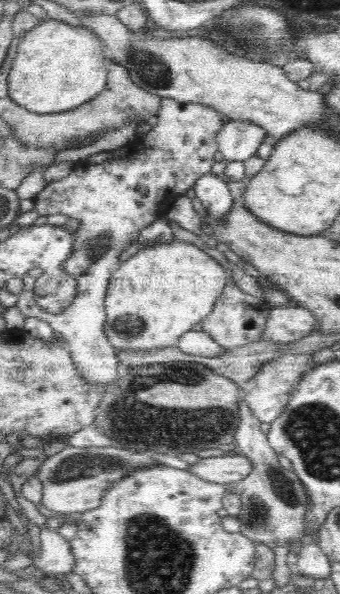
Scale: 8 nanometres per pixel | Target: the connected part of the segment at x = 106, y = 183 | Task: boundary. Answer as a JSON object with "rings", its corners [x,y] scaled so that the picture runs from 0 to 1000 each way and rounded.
{"rings":[[[479,163],[474,168],[474,182],[468,182],[468,192],[462,192],[465,207],[453,212],[415,236],[415,242],[382,241],[391,246],[391,253],[403,253],[403,263],[374,263],[362,266],[362,247],[297,256],[291,259],[274,259],[253,268],[238,269],[221,278],[221,283],[200,293],[191,300],[176,300],[171,305],[156,305],[138,308],[135,313],[109,325],[97,338],[103,343],[103,355],[124,364],[147,364],[179,360],[203,365],[203,369],[221,369],[238,374],[232,386],[221,391],[224,394],[224,414],[218,416],[218,424],[212,431],[185,441],[182,453],[150,453],[141,456],[126,456],[115,451],[94,453],[65,471],[71,476],[68,488],[53,498],[53,507],[47,508],[47,517],[56,519],[56,525],[91,535],[118,535],[132,539],[150,549],[159,557],[176,559],[182,562],[182,577],[197,582],[200,589],[209,593],[209,601],[215,603],[218,618],[229,623],[241,638],[262,646],[282,646],[282,650],[318,650],[321,646],[338,646],[350,636],[359,635],[368,621],[359,618],[356,609],[344,604],[341,588],[321,577],[312,562],[306,561],[306,545],[312,540],[312,519],[306,510],[306,502],[315,493],[315,485],[321,483],[321,475],[356,441],[350,439],[353,429],[362,423],[374,421],[391,407],[400,407],[403,397],[415,394],[415,386],[432,386],[479,364],[482,354],[503,343],[503,340],[526,330],[541,330],[562,315],[571,313],[574,306],[588,296],[609,293],[624,286],[632,269],[626,268],[626,259],[638,256],[641,246],[635,241],[638,221],[656,212],[653,194],[638,189],[629,182],[618,178],[603,178],[597,175],[568,175],[565,172],[526,172],[509,165]]]}

